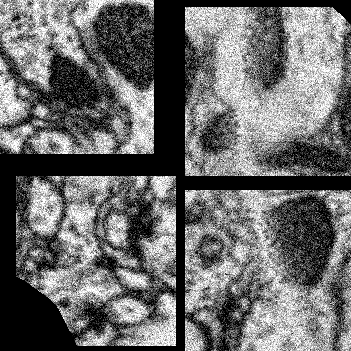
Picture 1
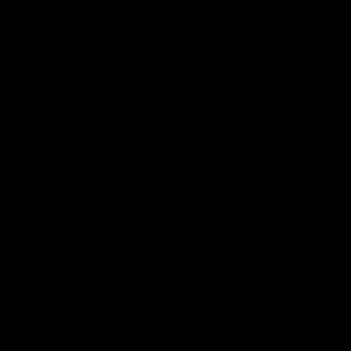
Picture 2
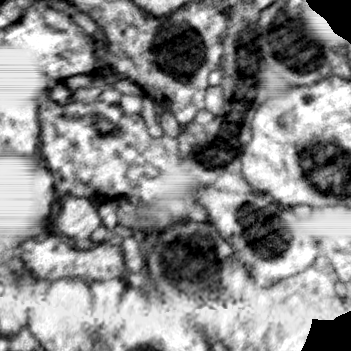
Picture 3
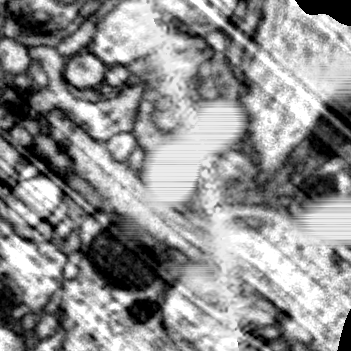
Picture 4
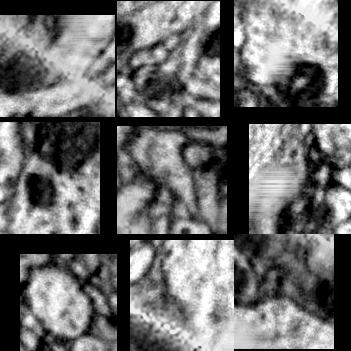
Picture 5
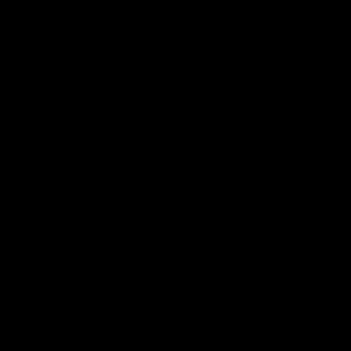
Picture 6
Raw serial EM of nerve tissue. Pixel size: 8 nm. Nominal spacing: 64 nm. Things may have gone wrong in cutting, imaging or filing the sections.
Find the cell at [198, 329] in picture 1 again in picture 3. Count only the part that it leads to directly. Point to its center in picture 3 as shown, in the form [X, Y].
[10, 123]

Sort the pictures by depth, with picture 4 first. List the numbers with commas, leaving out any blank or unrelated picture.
4, 5, 3, 1

